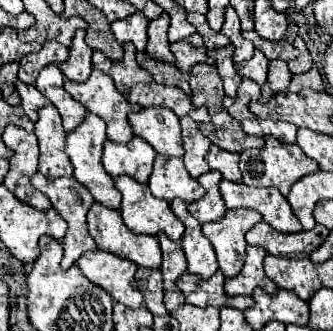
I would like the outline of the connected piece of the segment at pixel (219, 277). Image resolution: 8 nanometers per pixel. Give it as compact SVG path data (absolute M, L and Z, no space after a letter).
M216 270L216 274L208 280L202 280L190 272L182 274L178 278L178 288L184 292L186 302L194 306L234 306L238 310L244 310L248 306L254 306L252 296L226 296L224 292L224 274Z

